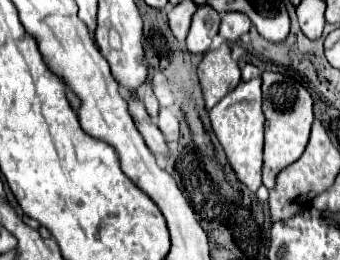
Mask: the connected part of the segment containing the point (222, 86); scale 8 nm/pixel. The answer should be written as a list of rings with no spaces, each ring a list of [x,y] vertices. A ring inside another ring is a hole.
[[[222,43],[218,49],[210,49],[204,55],[198,65],[198,79],[208,111],[240,83],[240,67],[232,59],[228,43]]]

